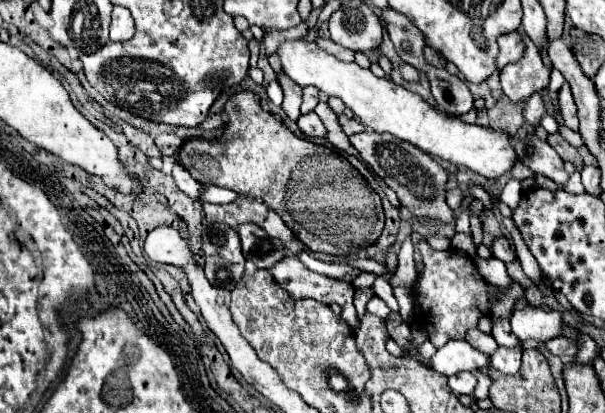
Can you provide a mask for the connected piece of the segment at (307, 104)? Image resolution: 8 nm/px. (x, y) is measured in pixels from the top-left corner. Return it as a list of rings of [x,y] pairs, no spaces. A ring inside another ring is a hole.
[[[306,87],[302,93],[302,113],[314,111],[318,101],[320,101],[320,91],[316,87]]]

